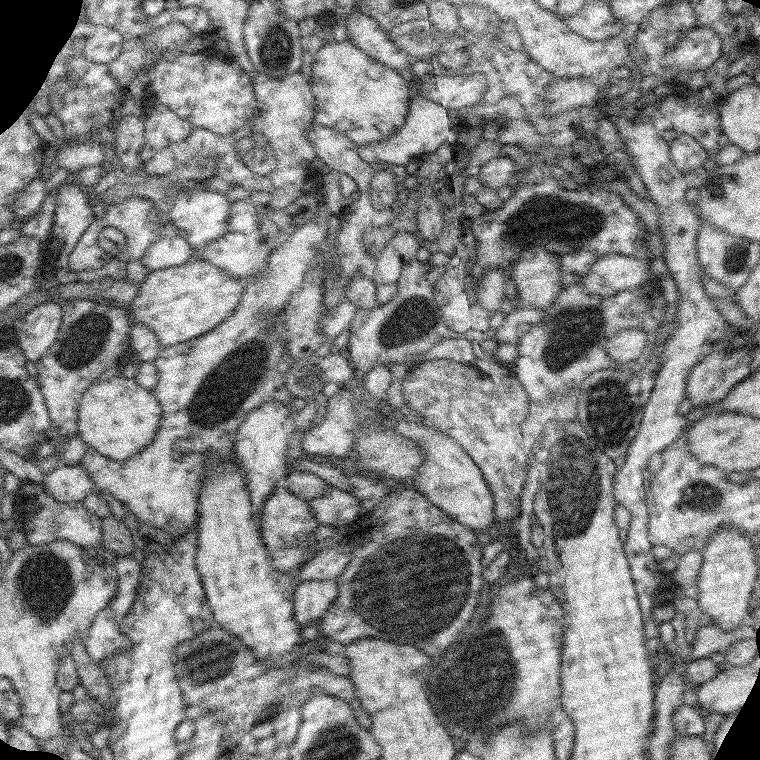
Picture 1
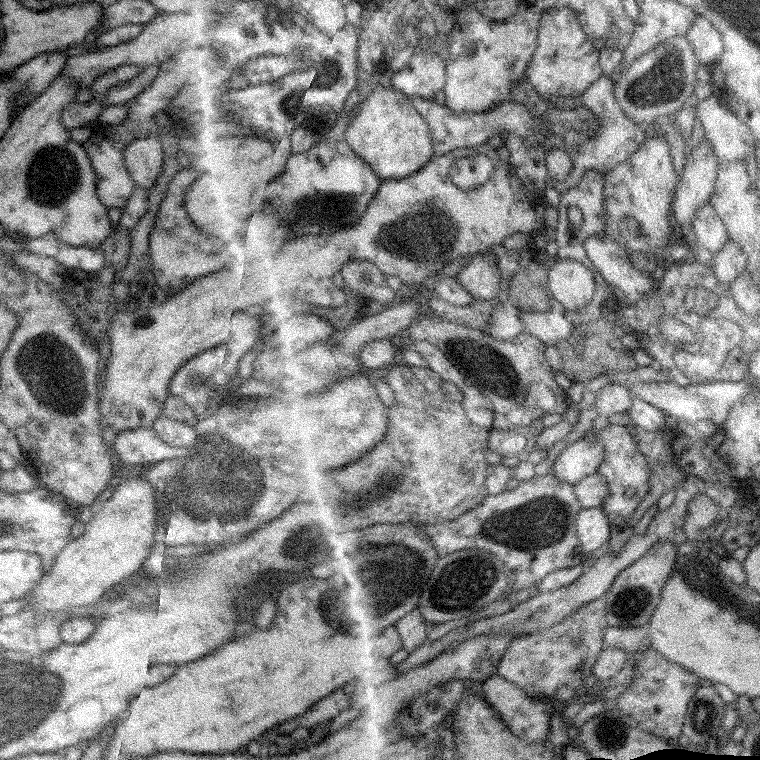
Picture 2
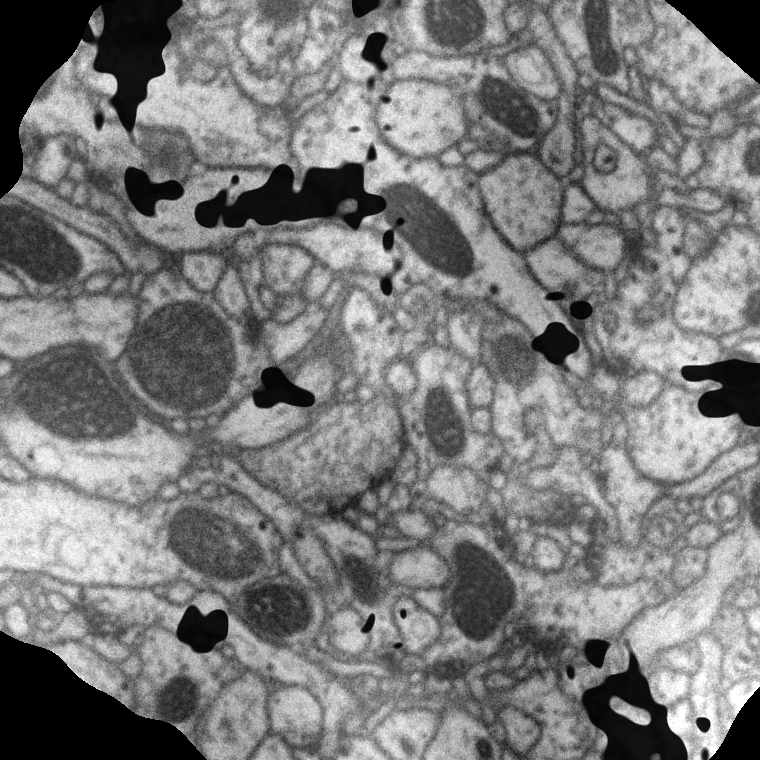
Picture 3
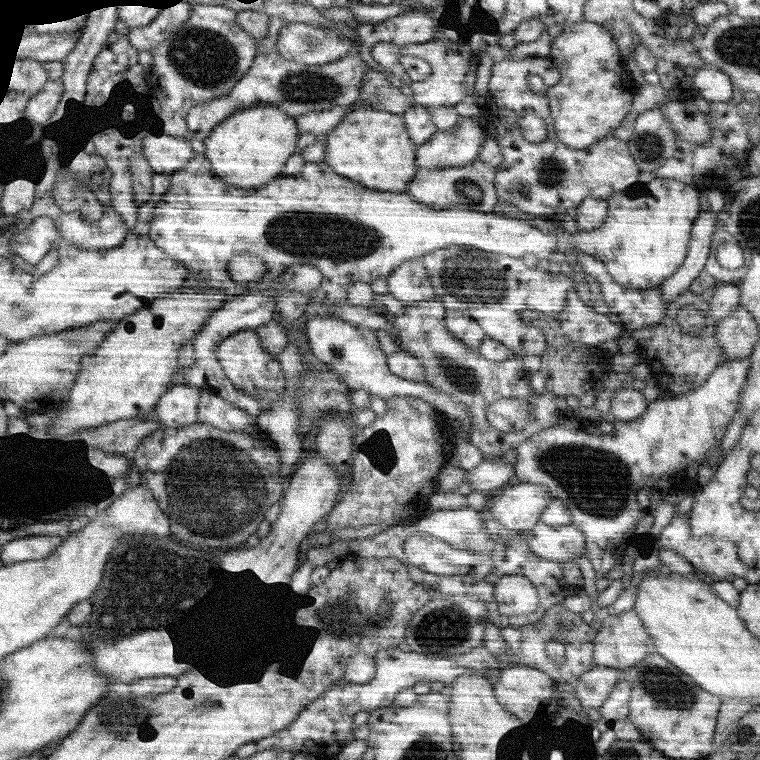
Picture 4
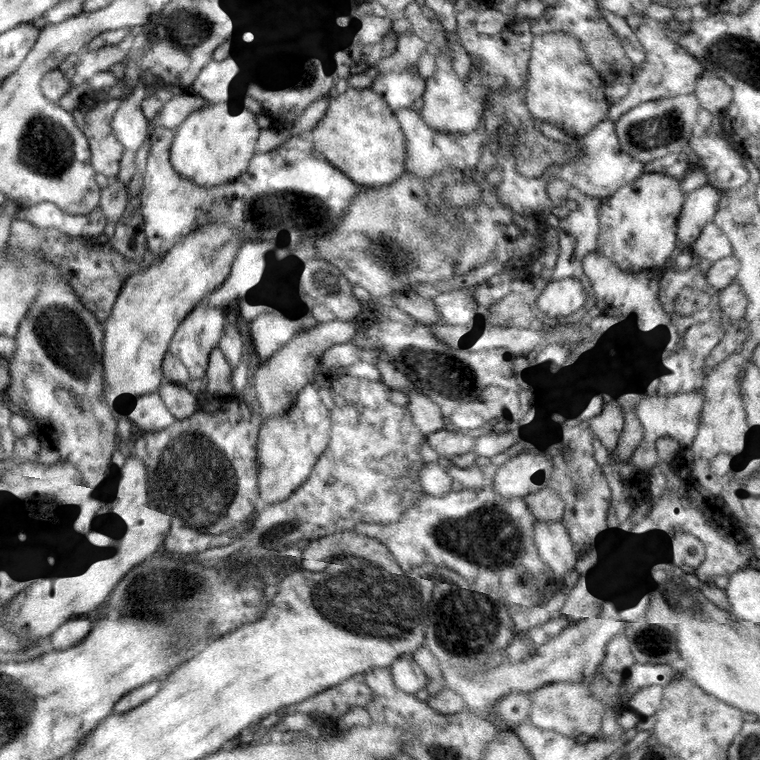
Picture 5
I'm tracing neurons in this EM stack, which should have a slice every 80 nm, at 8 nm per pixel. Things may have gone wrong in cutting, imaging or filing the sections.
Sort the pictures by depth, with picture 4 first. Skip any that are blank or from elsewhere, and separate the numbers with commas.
4, 3, 1, 5, 2

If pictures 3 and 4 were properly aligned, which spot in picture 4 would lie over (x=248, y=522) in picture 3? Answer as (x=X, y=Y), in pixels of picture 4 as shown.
(x=369, y=573)

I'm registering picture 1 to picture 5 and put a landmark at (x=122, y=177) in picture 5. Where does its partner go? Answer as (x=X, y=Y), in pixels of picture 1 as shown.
(x=102, y=522)

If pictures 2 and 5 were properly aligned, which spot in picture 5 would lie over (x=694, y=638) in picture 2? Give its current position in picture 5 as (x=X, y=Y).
(x=728, y=671)

